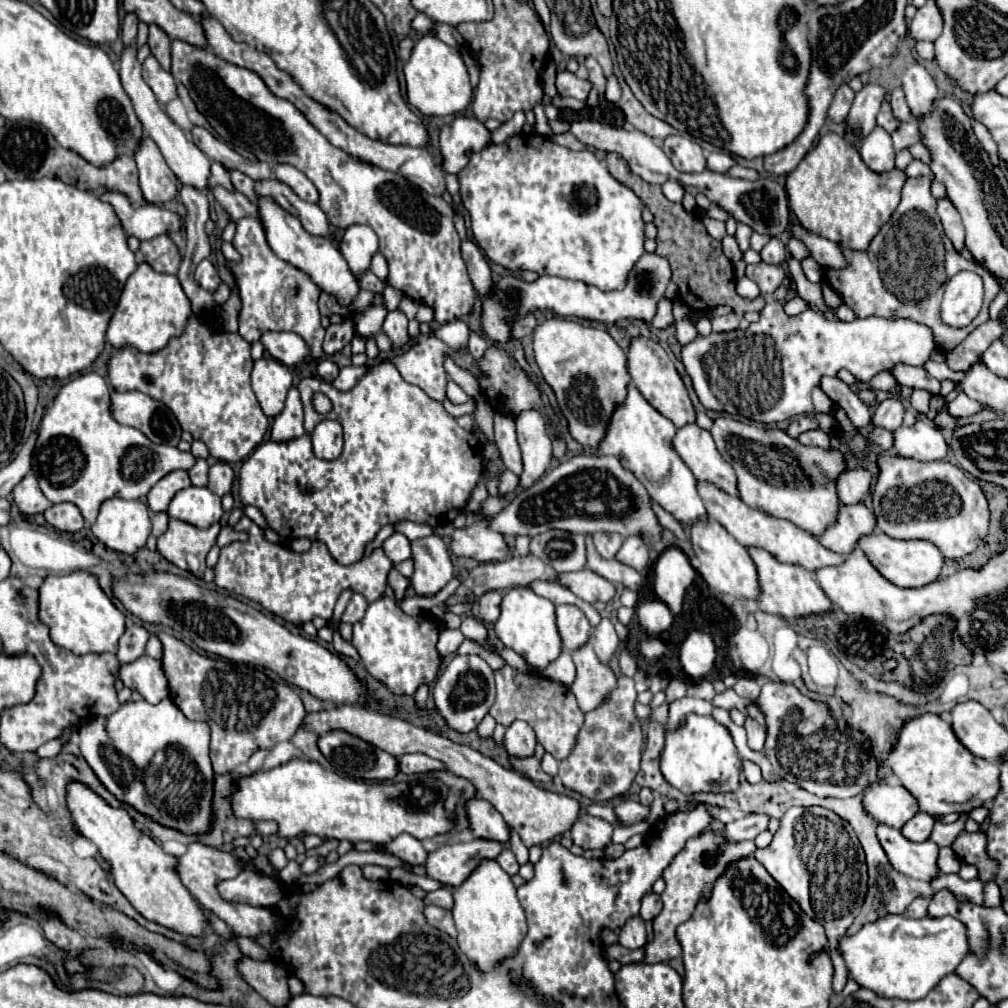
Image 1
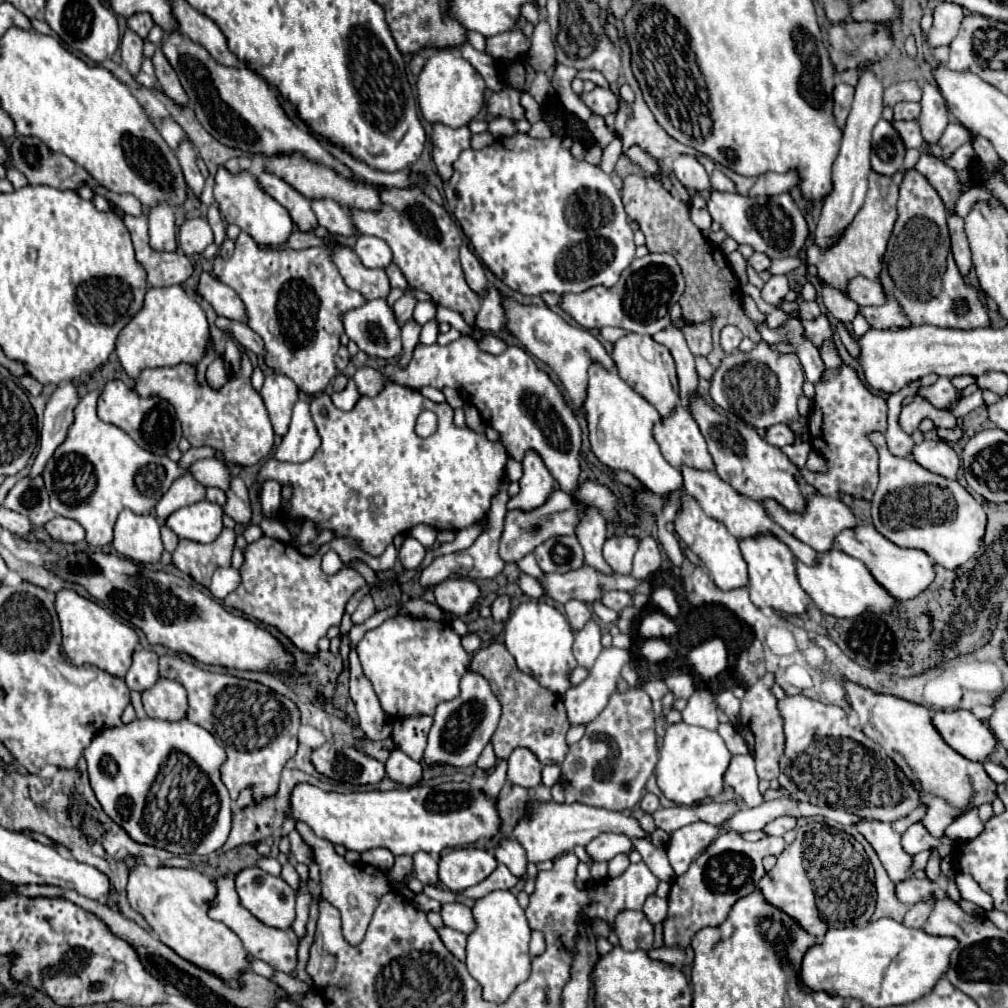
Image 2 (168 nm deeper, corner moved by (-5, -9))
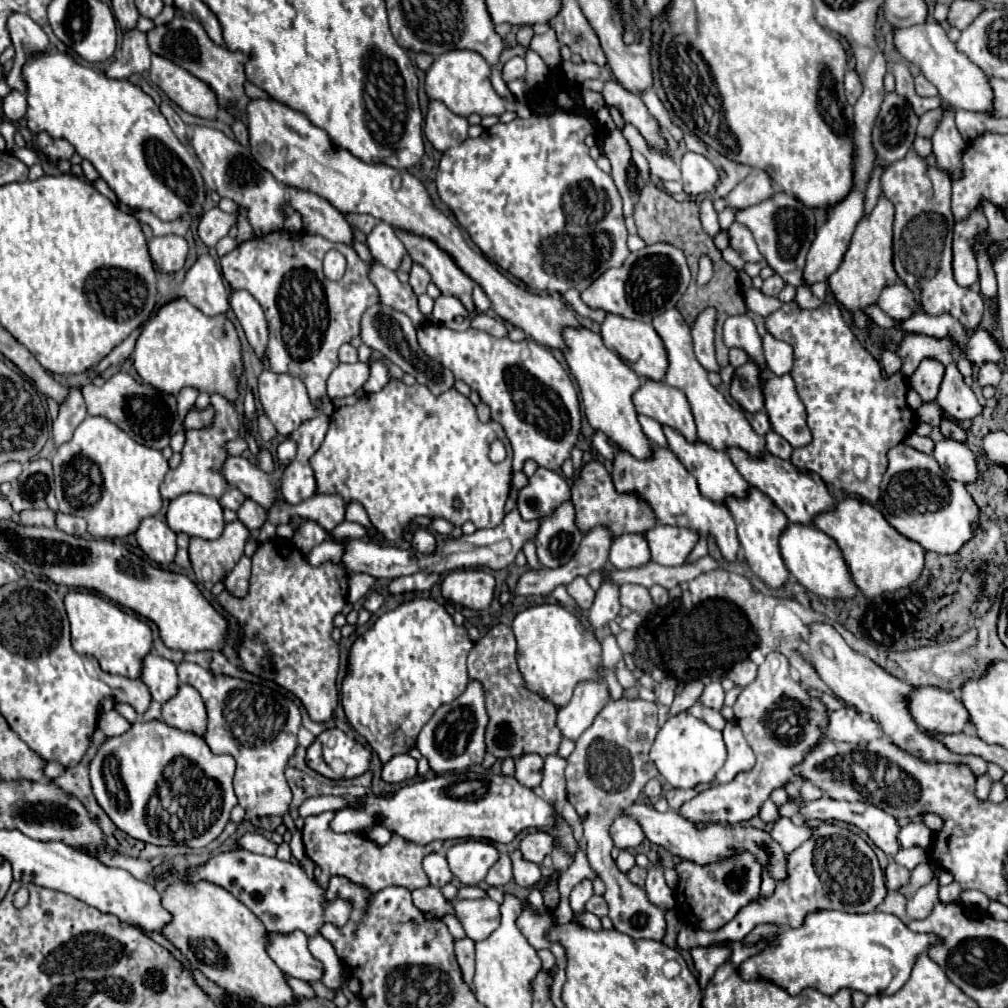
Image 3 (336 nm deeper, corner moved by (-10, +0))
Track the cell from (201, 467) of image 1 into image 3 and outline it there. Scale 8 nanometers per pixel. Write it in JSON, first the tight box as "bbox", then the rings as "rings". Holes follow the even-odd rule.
{"bbox":[220,486,246,512],"rings":[[[230,486],[230,488],[226,490],[226,494],[220,498],[220,506],[222,506],[222,508],[230,508],[230,510],[236,512],[236,510],[242,506],[244,500],[246,500],[246,496],[244,496],[238,488]]]}

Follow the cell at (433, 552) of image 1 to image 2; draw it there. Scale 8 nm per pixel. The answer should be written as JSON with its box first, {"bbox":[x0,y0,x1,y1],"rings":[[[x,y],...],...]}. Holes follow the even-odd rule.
{"bbox":[433,579,479,615],"rings":[[[445,579],[433,587],[437,605],[451,615],[465,615],[479,597],[479,587],[471,579]]]}

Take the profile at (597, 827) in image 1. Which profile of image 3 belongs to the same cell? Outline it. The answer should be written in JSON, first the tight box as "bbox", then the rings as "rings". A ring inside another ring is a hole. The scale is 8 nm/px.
{"bbox":[610,816,646,850],"rings":[[[632,816],[616,818],[614,824],[610,826],[610,836],[612,836],[614,844],[622,850],[624,848],[636,848],[646,838],[642,832],[642,826]]]}

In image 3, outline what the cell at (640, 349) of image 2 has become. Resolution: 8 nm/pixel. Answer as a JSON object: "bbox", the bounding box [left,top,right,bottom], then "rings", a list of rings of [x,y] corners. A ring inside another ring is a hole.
{"bbox":[600,314,668,380],"rings":[[[606,314],[604,322],[600,324],[600,334],[606,344],[606,348],[618,352],[618,356],[640,376],[640,378],[650,378],[650,380],[662,380],[668,368],[668,358],[664,344],[652,324],[640,322],[640,320],[626,320],[622,316]]]}

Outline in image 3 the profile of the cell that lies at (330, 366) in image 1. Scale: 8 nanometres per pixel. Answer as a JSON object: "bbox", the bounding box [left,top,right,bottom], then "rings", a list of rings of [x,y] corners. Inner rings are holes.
{"bbox":[328,362,370,400],"rings":[[[364,362],[340,364],[328,378],[328,396],[334,400],[358,392],[368,380],[368,374],[370,374],[370,364]]]}

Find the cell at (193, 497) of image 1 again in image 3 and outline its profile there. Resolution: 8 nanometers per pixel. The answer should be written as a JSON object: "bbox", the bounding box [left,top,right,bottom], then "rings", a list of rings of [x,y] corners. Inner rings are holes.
{"bbox":[166,494,224,540],"rings":[[[182,494],[170,502],[166,522],[174,532],[214,540],[224,530],[222,506],[216,498],[202,494]]]}

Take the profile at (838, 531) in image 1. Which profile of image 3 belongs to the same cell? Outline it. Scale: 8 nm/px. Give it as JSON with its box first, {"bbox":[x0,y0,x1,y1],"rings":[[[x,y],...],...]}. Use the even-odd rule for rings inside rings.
{"bbox":[728,448,834,524],"rings":[[[730,448],[728,456],[730,456],[732,464],[738,468],[738,472],[744,476],[744,480],[750,486],[756,486],[764,494],[768,494],[772,498],[772,502],[786,514],[786,518],[790,522],[810,524],[816,514],[834,508],[834,498],[830,496],[822,478],[814,472],[800,472],[798,468],[794,468],[792,462],[776,458],[768,452],[766,452],[766,456],[758,456],[758,460],[754,460],[752,456],[746,456],[746,452],[742,452],[740,448]]]}

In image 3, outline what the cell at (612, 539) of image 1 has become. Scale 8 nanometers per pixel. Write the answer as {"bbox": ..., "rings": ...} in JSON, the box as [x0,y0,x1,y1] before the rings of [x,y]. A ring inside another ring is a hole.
{"bbox":[610,534,650,570],"rings":[[[624,534],[610,548],[610,564],[618,570],[638,568],[650,562],[646,538],[640,534]]]}

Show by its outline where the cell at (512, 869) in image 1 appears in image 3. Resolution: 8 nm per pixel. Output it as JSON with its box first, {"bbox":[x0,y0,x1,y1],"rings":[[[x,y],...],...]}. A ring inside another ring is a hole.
{"bbox":[484,854,512,888],"rings":[[[502,854],[502,856],[498,858],[498,862],[488,870],[484,882],[486,882],[488,886],[500,888],[500,886],[506,886],[510,880],[512,880],[512,860],[510,860],[508,854]]]}

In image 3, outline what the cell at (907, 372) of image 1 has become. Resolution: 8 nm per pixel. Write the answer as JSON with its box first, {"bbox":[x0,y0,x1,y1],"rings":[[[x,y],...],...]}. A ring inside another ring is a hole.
{"bbox":[936,364,982,420],"rings":[[[956,364],[946,366],[946,374],[936,400],[940,408],[954,420],[972,420],[982,412],[982,404],[978,402],[972,388],[964,384]]]}

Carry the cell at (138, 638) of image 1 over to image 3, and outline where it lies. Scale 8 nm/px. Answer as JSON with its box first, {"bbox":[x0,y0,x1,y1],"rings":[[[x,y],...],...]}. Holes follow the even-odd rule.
{"bbox":[142,652,178,704],"rings":[[[150,652],[144,658],[144,672],[142,672],[142,682],[148,686],[152,698],[160,704],[164,704],[166,700],[170,700],[172,696],[176,696],[178,692],[178,672],[176,672],[176,664],[156,656],[154,652]]]}

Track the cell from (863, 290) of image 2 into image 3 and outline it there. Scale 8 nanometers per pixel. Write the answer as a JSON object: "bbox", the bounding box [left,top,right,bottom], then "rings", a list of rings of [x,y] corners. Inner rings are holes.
{"bbox":[878,284,920,320],"rings":[[[894,284],[894,286],[886,286],[880,294],[878,306],[894,320],[906,320],[912,314],[920,312],[920,304],[914,296],[914,292],[910,292],[910,288],[906,288],[906,284]]]}

